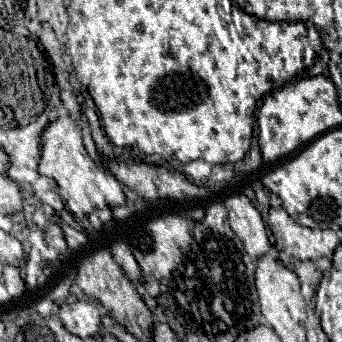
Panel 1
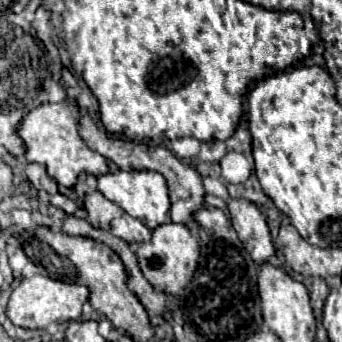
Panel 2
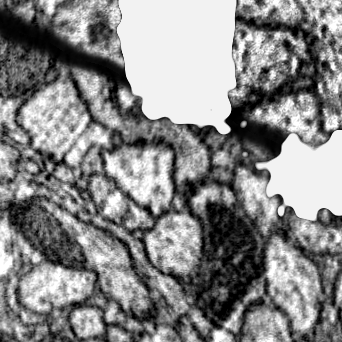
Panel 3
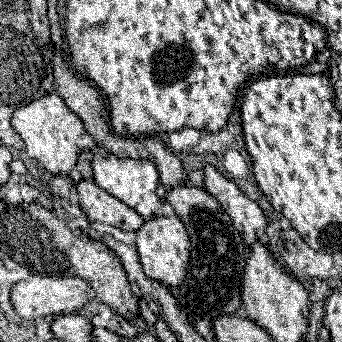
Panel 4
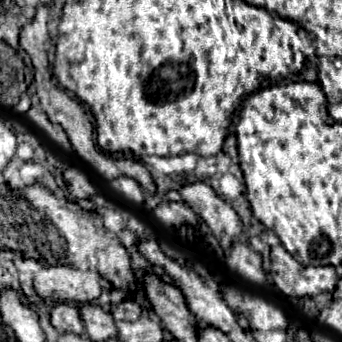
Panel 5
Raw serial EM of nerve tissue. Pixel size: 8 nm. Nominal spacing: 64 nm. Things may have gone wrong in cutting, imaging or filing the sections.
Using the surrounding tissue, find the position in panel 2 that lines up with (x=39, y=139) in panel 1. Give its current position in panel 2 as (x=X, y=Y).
(x=31, y=124)

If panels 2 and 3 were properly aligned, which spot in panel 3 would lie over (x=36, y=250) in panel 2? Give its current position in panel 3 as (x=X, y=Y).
(x=46, y=232)

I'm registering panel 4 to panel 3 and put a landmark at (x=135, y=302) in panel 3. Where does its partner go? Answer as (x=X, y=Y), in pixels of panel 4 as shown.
(x=130, y=312)

